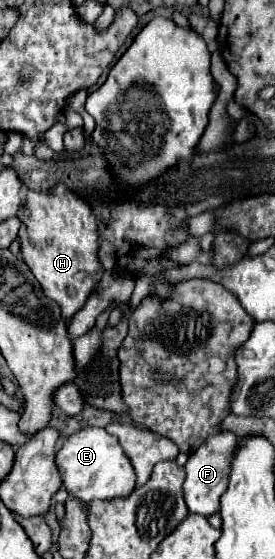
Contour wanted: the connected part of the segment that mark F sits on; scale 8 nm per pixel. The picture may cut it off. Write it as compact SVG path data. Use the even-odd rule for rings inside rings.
M231 431L227 433L217 433L207 437L207 441L191 453L185 469L187 469L187 479L183 483L183 493L185 493L185 503L191 513L211 517L213 513L219 511L219 499L223 491L227 491L229 485L229 473L231 473L231 461L233 455L239 447L239 437Z

